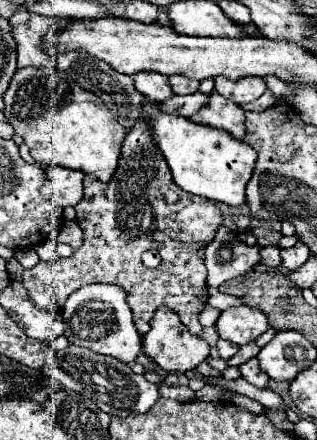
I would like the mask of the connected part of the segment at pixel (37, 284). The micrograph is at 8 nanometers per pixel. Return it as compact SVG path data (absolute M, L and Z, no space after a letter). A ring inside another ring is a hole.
M141 117L121 145L113 181L99 183L97 177L85 175L83 189L85 197L75 205L77 223L85 237L83 245L71 259L57 259L53 263L39 261L33 269L23 271L23 283L33 305L49 313L59 313L67 297L81 285L111 283L123 287L127 293L139 335L149 331L149 321L161 305L175 311L191 335L199 335L201 323L197 317L207 305L207 269L197 251L215 237L223 223L219 207L205 197L181 191L173 183L169 165L153 141L149 121ZM147 249L159 251L159 267L147 269L141 263L141 253Z

